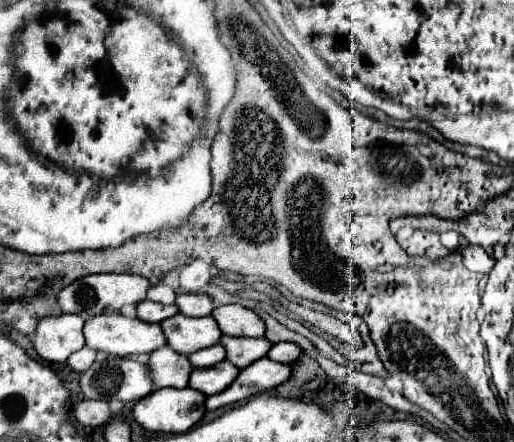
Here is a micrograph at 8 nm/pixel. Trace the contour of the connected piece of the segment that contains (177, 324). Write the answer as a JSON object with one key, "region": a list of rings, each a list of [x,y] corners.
{"region":[[[175,314],[161,322],[161,330],[167,338],[167,344],[183,356],[209,348],[221,338],[221,330],[217,330],[217,324],[211,316],[189,318],[183,314]]]}

